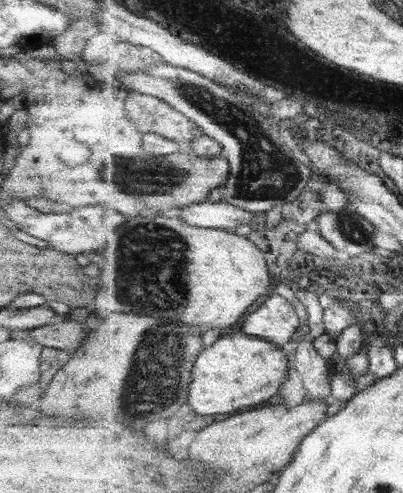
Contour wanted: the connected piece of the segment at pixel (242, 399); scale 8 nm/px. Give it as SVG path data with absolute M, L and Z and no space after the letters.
M246 333L222 337L212 347L204 349L202 357L196 361L188 401L193 413L208 416L236 413L270 401L279 395L290 377L292 363L288 354L288 348Z

